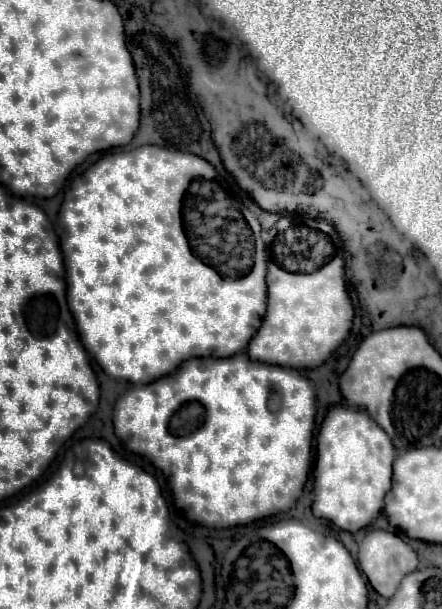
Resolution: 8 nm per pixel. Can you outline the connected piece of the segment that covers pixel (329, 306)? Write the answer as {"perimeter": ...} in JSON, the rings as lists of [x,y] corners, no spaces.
{"perimeter":[[[341,254],[311,274],[291,274],[271,262],[267,288],[267,312],[249,344],[251,360],[291,368],[317,368],[349,336],[355,310],[347,292],[345,260]]]}

